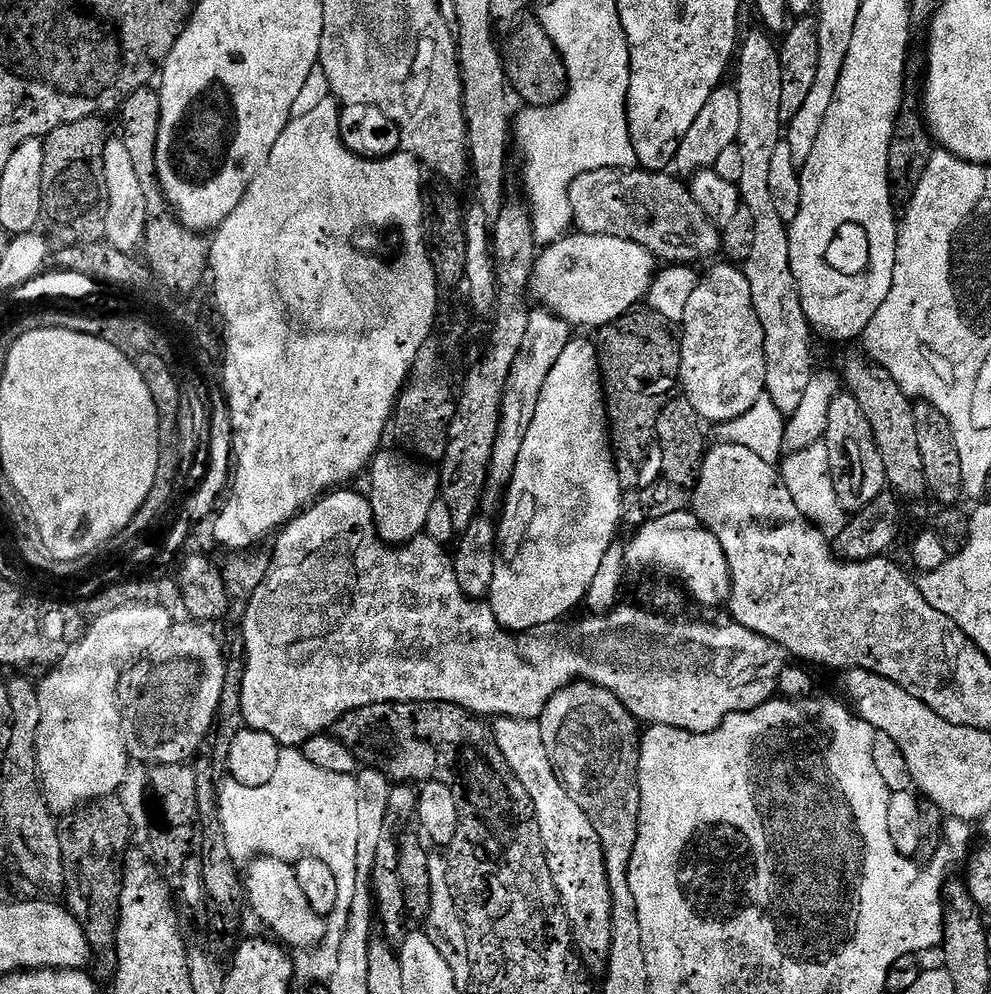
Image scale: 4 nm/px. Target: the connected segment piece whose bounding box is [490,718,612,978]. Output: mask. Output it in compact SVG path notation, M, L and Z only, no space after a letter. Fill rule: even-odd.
M500 718L493 724L496 725L490 728L492 741L498 746L506 766L512 771L532 805L536 829L540 832L540 841L556 887L556 899L570 929L575 955L579 963L583 967L585 964L596 978L603 977L608 971L612 941L612 899L598 834L594 834L590 818L582 814L578 802L574 802L574 798L566 794L562 782L556 777L554 766L546 754L546 744L542 742L539 723L535 720Z

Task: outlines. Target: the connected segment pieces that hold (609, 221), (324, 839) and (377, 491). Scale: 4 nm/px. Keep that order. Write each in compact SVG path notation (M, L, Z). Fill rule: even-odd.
M605 170L587 172L577 178L568 188L568 202L572 211L572 223L577 233L586 235L606 235L628 239L655 256L657 261L668 266L692 266L695 260L704 260L707 256L719 253L722 248L722 236L717 225L702 214L694 202L691 191L675 180L672 174L653 174L643 170Z
M288 746L281 751L278 766L266 786L244 788L231 778L225 781L218 788L223 799L219 821L233 861L261 856L285 862L311 858L340 874L343 860L349 859L356 844L356 781L352 776L318 770L318 766L306 762L299 747Z
M381 450L368 467L370 484L367 491L372 520L377 535L390 546L403 546L421 535L426 529L428 514L439 499L439 475L433 471L424 472L408 460L394 452Z

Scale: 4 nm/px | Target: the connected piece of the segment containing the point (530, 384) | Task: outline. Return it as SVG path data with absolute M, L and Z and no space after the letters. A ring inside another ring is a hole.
M547 310L528 312L526 338L522 338L522 346L518 349L518 358L514 358L514 366L510 366L510 378L506 378L506 390L502 394L498 434L492 451L492 461L488 467L487 499L501 499L502 493L512 481L514 466L518 458L518 450L522 450L522 438L526 438L526 430L534 418L534 410L538 408L538 398L542 394L542 386L546 378L550 378L550 370L554 370L554 362L566 350L570 339L570 327L565 321Z

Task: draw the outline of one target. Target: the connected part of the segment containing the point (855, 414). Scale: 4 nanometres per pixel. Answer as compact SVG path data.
M841 391L830 402L822 443L828 451L832 485L845 513L855 514L862 511L886 490L884 467L876 449L874 434L870 430L870 424L866 422L866 414L862 414L862 406L858 406L851 392Z

